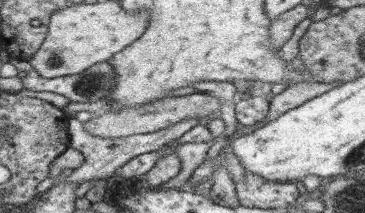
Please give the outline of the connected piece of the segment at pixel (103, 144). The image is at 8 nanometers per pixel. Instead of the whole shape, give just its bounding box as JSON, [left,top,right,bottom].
[66,118,199,184]

